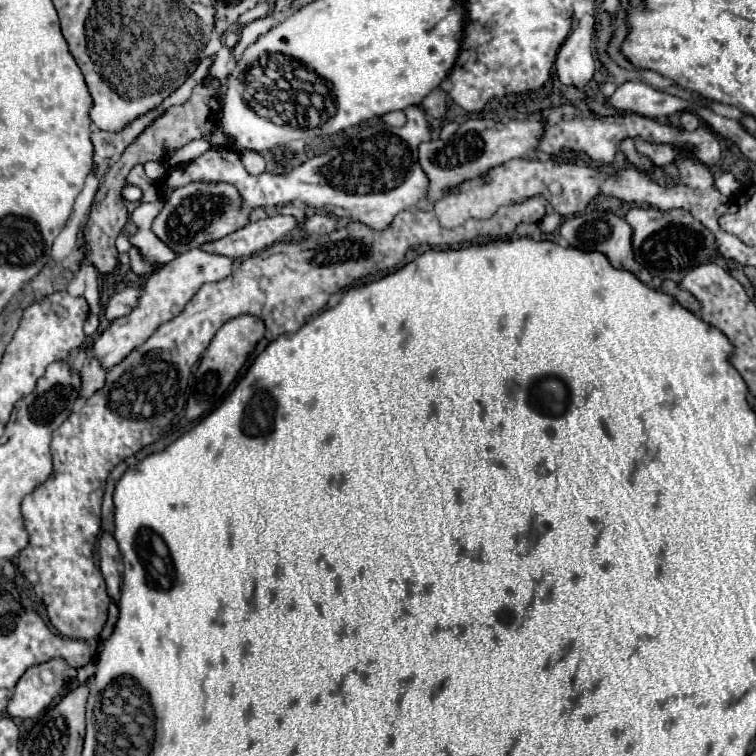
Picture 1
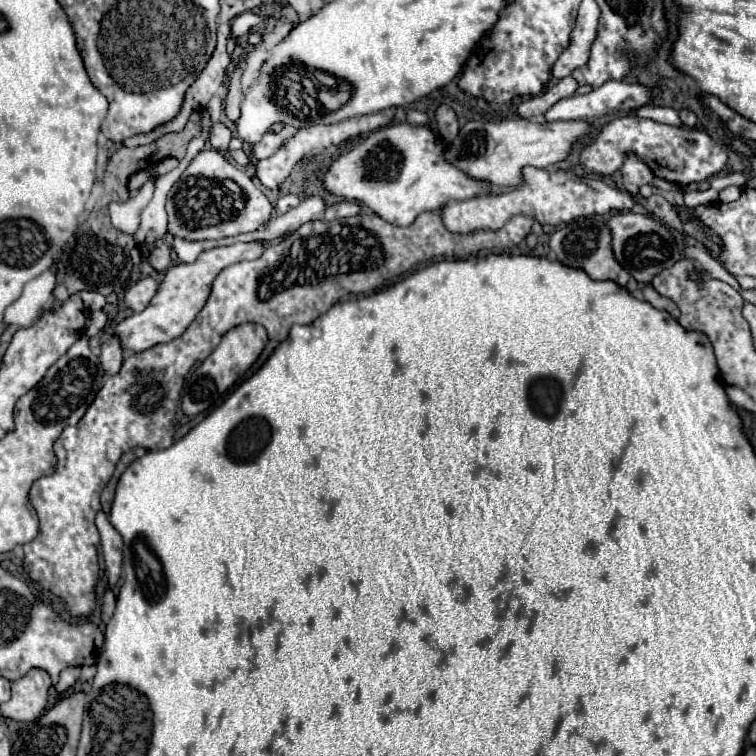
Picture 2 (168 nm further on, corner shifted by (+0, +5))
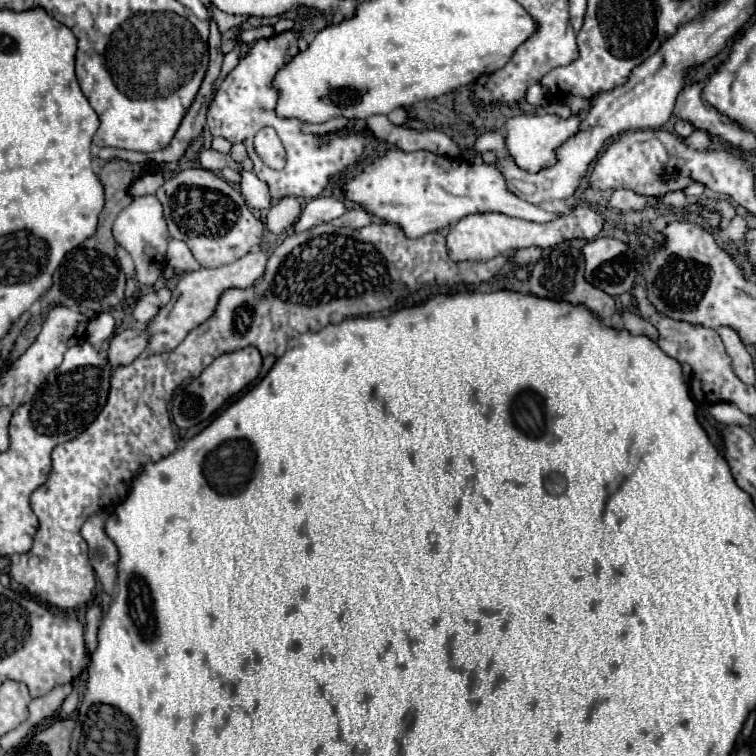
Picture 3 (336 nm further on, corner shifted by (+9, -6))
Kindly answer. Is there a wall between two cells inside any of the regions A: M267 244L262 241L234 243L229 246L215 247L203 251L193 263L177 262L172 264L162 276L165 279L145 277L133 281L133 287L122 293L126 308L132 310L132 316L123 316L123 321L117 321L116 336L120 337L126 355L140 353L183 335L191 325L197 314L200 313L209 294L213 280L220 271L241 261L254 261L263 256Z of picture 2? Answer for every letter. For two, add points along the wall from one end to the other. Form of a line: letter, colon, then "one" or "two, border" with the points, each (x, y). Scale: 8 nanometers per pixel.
A: two, border (160, 281), (156, 292), (146, 306), (142, 310), (133, 313)

